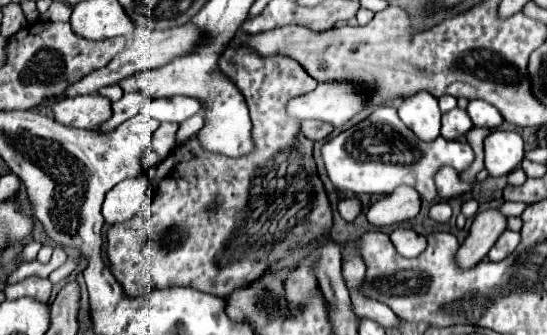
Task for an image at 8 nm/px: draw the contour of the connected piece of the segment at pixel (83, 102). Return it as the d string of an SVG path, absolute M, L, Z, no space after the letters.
M87 94L87 96L71 96L53 104L53 118L71 128L85 128L95 130L101 122L109 120L111 116L111 102L105 100L101 94Z

